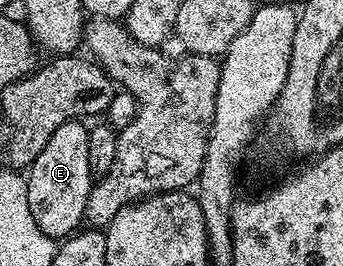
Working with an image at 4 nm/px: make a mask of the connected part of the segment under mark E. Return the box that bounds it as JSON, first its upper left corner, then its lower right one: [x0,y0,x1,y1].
[26,119,94,238]

